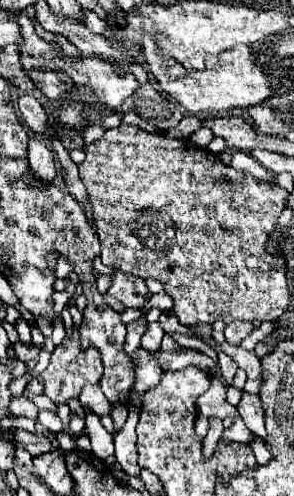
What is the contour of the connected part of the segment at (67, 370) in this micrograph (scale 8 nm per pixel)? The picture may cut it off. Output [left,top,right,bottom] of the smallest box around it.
[38,307,104,403]

